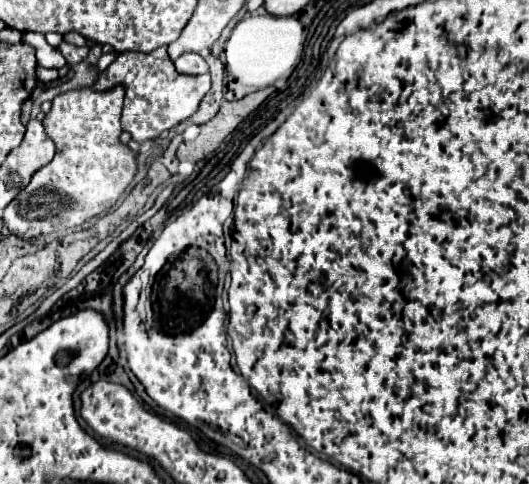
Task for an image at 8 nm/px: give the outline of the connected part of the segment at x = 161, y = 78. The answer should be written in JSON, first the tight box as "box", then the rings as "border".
{"box":[93,46,211,142],"border":[[[161,46],[149,54],[143,52],[123,52],[117,56],[107,70],[101,72],[99,80],[93,84],[95,90],[107,90],[117,84],[125,86],[125,104],[121,114],[121,126],[131,132],[133,140],[145,142],[157,138],[161,132],[187,120],[211,88],[209,74],[187,76],[175,70],[173,60],[167,54],[167,46]]]}

